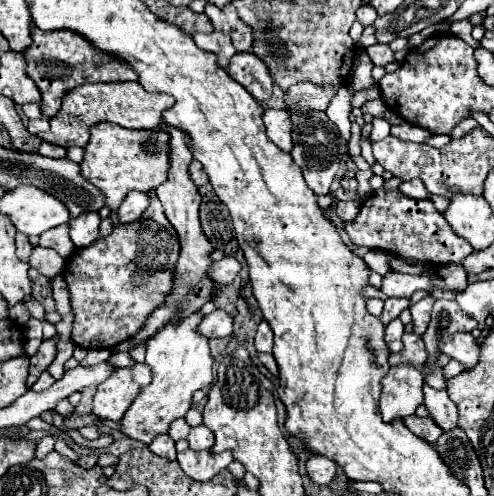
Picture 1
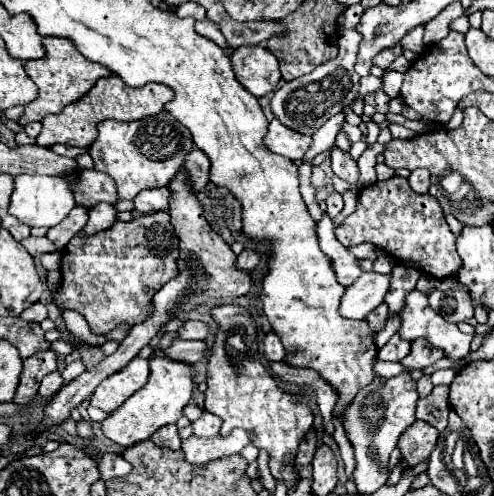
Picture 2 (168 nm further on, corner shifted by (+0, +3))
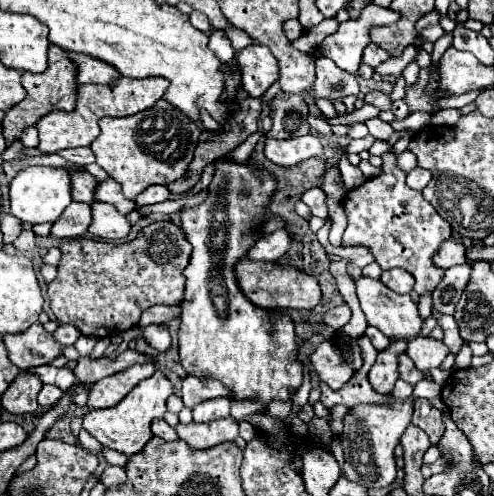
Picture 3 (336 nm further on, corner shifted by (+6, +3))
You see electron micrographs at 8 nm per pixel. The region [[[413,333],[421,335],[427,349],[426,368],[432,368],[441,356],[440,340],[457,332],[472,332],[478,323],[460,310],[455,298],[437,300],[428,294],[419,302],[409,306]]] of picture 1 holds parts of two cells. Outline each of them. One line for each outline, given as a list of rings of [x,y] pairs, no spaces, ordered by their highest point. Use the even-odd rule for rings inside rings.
[[[428,294],[425,298],[422,298],[419,302],[409,306],[411,313],[413,326],[413,333],[423,335],[424,331],[428,327],[431,319],[431,313],[433,310],[433,304],[436,303],[436,298],[432,294]]]
[[[440,298],[433,304],[430,323],[421,335],[427,349],[426,368],[432,368],[441,356],[440,340],[457,332],[472,332],[478,323],[460,310],[455,298]]]

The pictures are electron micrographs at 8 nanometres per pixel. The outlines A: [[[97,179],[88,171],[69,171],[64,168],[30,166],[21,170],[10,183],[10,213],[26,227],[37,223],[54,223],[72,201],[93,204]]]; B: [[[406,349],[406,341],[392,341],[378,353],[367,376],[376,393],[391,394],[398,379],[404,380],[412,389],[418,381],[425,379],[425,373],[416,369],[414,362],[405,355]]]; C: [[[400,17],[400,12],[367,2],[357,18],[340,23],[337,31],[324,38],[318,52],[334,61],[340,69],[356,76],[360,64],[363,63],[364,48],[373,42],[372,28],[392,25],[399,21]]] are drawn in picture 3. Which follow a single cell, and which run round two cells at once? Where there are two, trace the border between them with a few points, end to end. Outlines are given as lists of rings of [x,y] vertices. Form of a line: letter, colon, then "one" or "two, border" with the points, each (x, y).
A: two, border (67, 170), (69, 185), (72, 200)
B: two, border (404, 354), (398, 358), (397, 370), (399, 378)
C: one

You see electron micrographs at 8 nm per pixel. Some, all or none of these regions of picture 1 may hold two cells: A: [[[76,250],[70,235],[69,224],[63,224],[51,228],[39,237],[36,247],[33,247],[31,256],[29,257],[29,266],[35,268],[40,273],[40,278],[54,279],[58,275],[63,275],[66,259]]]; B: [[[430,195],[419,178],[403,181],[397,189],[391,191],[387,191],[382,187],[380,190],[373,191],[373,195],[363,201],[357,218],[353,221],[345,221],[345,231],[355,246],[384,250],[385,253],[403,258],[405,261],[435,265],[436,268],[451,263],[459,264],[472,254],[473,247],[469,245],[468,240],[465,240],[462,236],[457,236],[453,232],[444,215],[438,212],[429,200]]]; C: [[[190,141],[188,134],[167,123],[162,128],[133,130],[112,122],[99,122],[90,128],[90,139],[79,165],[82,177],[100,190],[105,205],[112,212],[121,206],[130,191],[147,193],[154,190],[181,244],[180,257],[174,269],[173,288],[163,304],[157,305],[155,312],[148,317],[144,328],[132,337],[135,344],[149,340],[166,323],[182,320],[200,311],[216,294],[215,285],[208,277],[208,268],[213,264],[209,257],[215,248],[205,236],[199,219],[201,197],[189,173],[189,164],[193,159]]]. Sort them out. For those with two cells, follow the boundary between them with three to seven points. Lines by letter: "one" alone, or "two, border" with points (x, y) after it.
A: two, border (37, 246), (50, 247), (65, 259)
B: two, border (396, 189), (409, 197), (428, 197)
C: two, border (162, 127), (168, 137), (168, 166), (166, 178), (154, 190)

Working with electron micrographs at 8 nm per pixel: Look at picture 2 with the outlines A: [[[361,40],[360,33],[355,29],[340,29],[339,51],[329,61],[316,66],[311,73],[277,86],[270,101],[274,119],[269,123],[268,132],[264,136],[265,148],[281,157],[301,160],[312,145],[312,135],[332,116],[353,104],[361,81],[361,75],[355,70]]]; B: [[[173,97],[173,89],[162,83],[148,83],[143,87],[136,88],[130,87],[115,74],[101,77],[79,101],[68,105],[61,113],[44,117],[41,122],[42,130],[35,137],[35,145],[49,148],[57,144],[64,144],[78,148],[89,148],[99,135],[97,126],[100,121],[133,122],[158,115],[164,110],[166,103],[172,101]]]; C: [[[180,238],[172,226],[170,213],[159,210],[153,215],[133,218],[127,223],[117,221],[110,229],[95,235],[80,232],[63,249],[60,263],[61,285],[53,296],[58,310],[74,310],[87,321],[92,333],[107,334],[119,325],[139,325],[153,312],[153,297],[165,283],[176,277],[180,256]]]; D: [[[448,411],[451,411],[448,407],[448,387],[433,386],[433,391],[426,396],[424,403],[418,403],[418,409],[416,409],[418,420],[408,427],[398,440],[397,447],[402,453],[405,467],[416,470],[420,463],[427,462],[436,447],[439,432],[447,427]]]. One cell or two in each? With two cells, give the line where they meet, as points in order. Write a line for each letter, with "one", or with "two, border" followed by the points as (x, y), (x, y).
A: two, border (274, 118), (277, 118), (289, 128), (311, 136)
B: one
C: one
D: two, border (418, 420), (431, 424), (439, 431)

